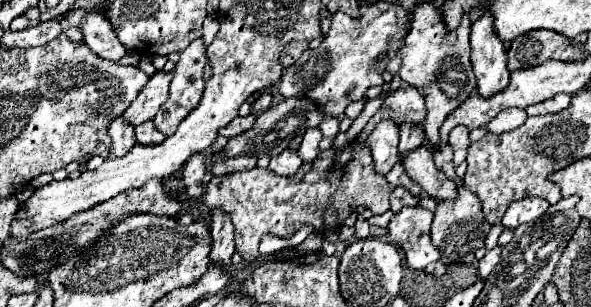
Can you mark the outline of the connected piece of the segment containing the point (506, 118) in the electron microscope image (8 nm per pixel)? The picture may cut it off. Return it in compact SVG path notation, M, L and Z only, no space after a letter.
M506 108L504 112L500 112L490 124L488 124L488 132L494 134L502 134L502 132L510 132L518 126L522 126L526 122L526 110L518 110L518 108Z

